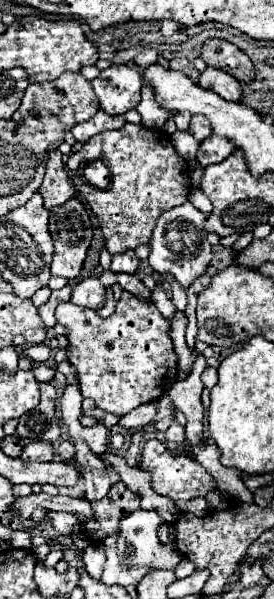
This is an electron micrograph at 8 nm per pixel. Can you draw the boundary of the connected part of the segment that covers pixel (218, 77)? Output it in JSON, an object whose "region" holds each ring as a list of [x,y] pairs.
{"region":[[[205,68],[199,74],[199,86],[207,88],[207,90],[213,90],[221,98],[231,100],[231,102],[241,98],[241,84],[233,76],[229,76],[227,72],[221,72],[217,68]]]}

